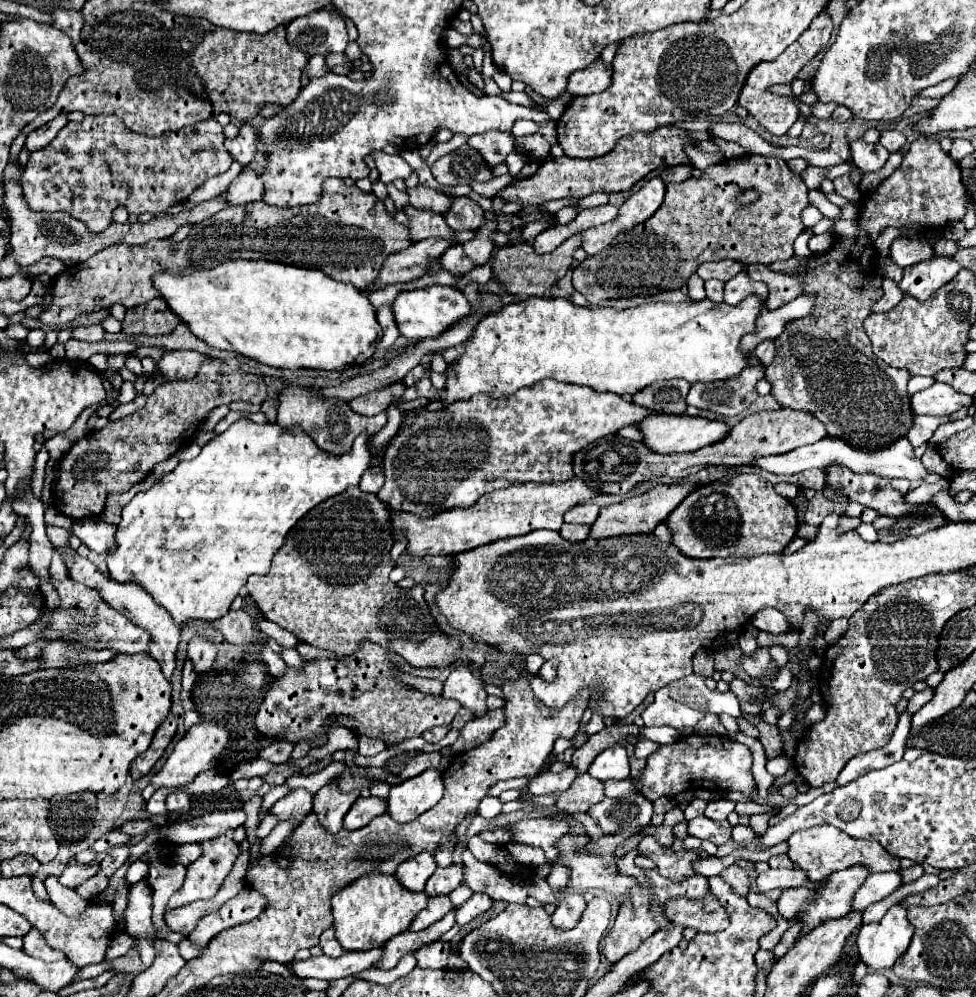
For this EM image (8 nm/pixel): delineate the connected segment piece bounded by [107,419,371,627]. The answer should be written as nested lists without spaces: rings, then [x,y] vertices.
[[[239,419],[237,423],[233,423],[225,433],[213,437],[203,449],[201,453],[191,459],[191,461],[181,461],[173,473],[165,475],[159,483],[155,483],[149,491],[145,493],[137,493],[129,505],[123,507],[123,515],[121,515],[121,521],[117,525],[117,533],[115,533],[115,549],[107,553],[107,567],[109,567],[109,575],[117,581],[117,583],[137,583],[141,585],[163,609],[167,609],[173,617],[173,621],[181,627],[185,627],[189,621],[205,621],[205,623],[213,623],[217,621],[219,617],[223,617],[229,609],[231,609],[231,603],[235,601],[235,597],[239,595],[239,589],[247,583],[247,577],[249,575],[265,575],[271,567],[271,559],[273,555],[283,547],[285,539],[287,539],[287,533],[293,529],[293,525],[307,513],[311,511],[315,505],[319,505],[321,501],[337,495],[337,493],[343,493],[349,485],[357,485],[361,475],[369,469],[369,461],[371,461],[371,453],[369,453],[369,437],[363,433],[355,439],[355,445],[351,447],[349,453],[341,455],[341,457],[333,457],[325,451],[321,451],[315,441],[303,433],[301,429],[285,429],[281,431],[279,425],[269,425],[269,423],[263,423],[263,425],[257,425],[249,419]]]

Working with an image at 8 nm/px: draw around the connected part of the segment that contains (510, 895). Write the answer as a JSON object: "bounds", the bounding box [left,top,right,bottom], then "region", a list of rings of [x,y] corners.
{"bounds":[461,851,529,905],"region":[[[467,851],[463,855],[463,863],[467,873],[463,873],[461,883],[471,887],[475,893],[487,893],[495,901],[505,901],[515,905],[527,903],[527,897],[529,897],[527,885],[517,877],[511,879],[511,875],[505,875],[495,867],[491,869],[487,863],[477,861],[473,853],[467,853]]]}

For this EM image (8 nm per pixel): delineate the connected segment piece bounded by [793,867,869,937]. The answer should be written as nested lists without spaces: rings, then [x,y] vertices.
[[[861,867],[831,873],[825,885],[819,887],[819,893],[815,893],[815,901],[807,901],[807,905],[803,905],[803,909],[799,909],[799,913],[793,917],[801,923],[799,937],[809,933],[823,921],[845,917],[851,911],[855,891],[863,885],[867,875],[867,869]]]

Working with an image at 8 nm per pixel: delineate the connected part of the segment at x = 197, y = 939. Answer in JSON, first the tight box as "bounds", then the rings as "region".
{"bounds":[189,887,267,947],"region":[[[243,887],[233,899],[223,903],[219,911],[203,917],[197,929],[193,929],[193,933],[189,935],[189,939],[203,947],[221,931],[257,919],[265,907],[267,899],[261,893],[253,891],[251,887]]]}

